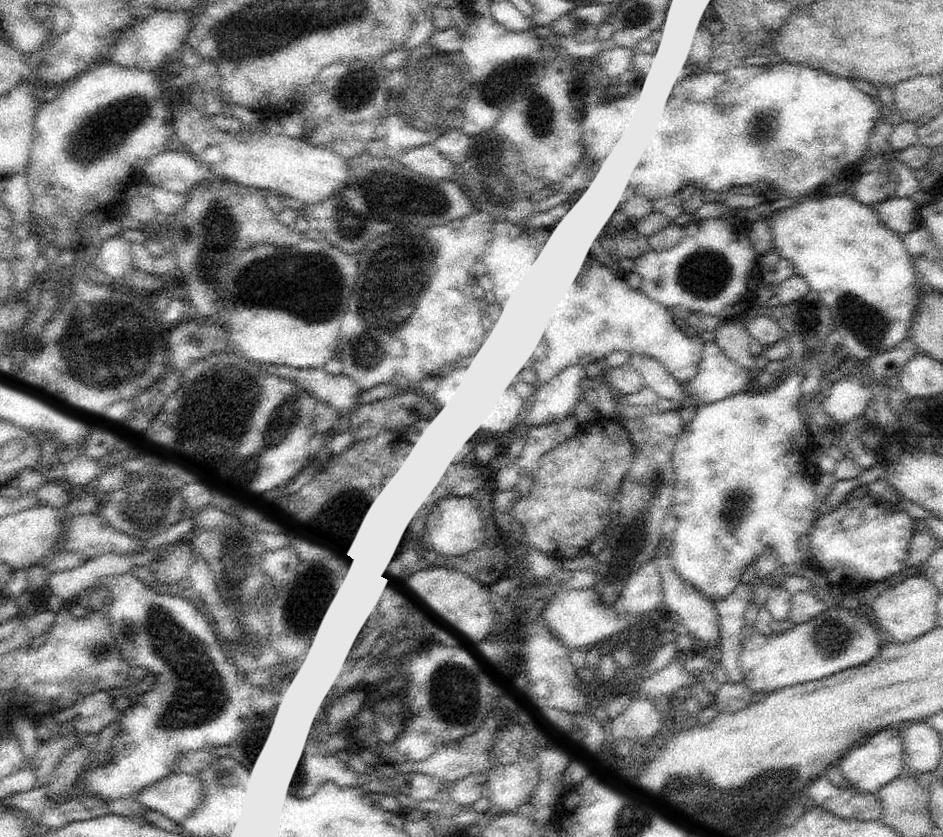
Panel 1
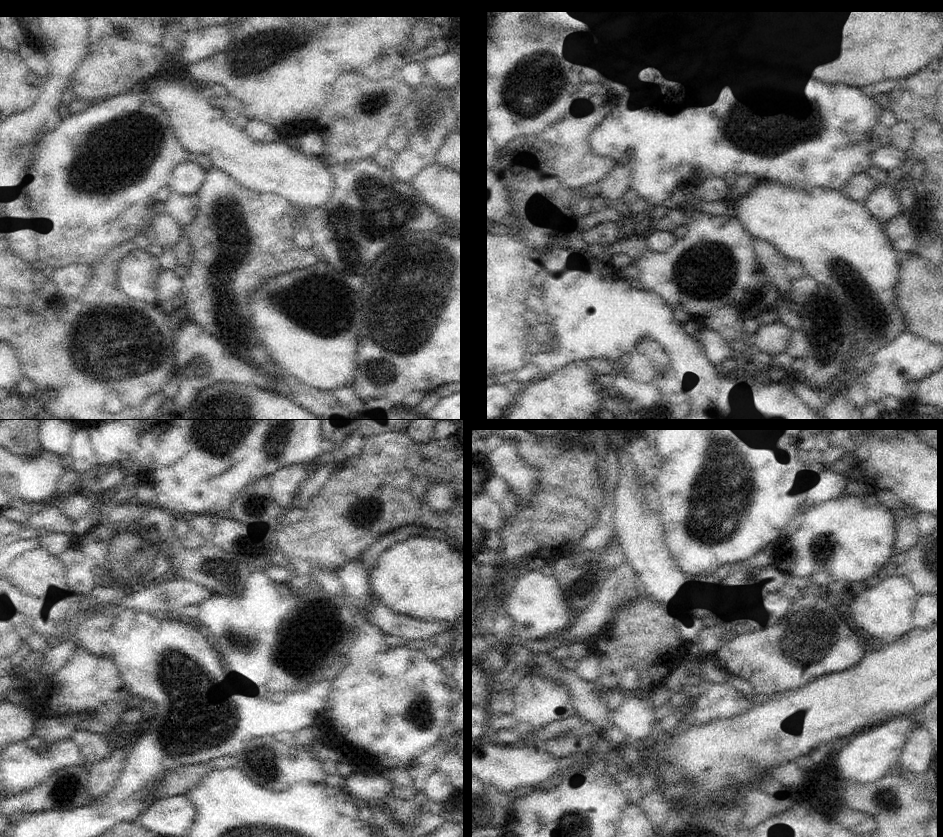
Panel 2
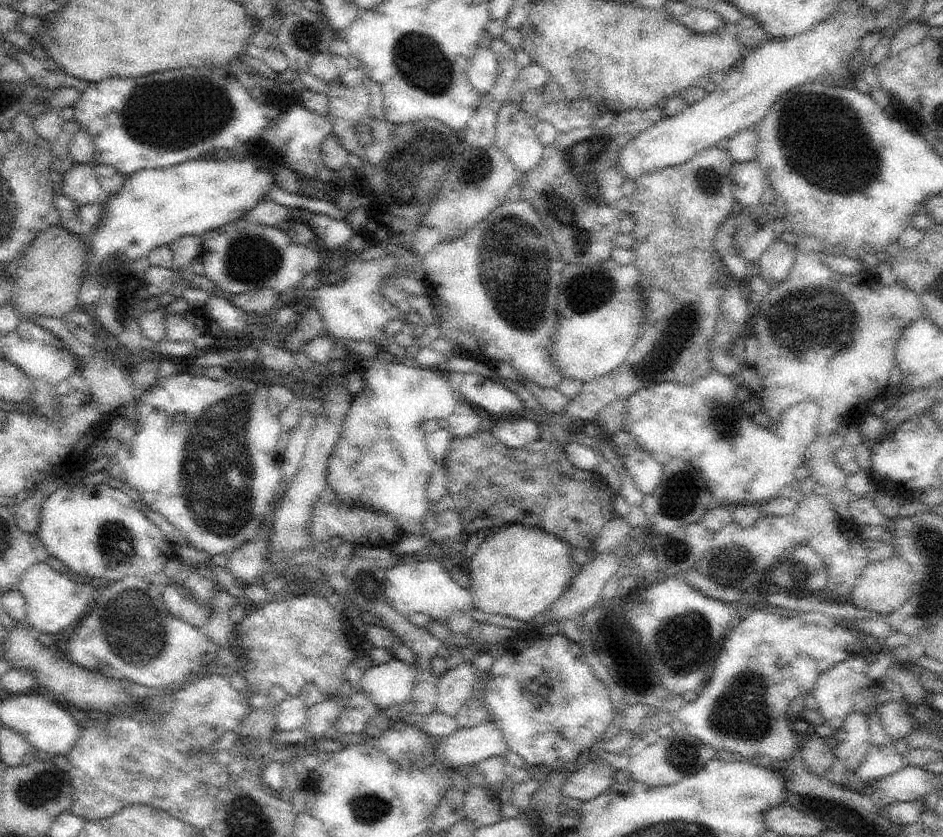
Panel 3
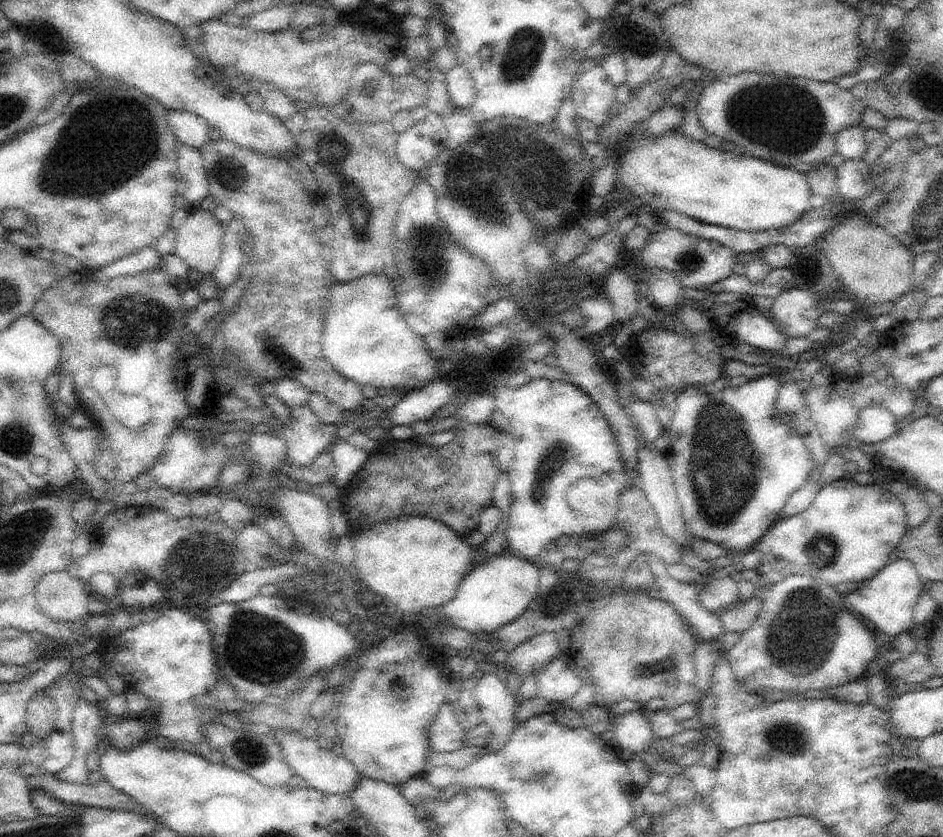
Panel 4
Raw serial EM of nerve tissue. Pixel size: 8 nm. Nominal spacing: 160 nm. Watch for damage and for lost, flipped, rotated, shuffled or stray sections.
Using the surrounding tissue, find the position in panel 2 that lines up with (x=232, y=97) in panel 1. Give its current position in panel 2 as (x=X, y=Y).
(x=247, y=116)

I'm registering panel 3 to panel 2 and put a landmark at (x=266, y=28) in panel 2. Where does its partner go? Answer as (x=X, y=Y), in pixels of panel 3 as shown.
(x=664, y=11)

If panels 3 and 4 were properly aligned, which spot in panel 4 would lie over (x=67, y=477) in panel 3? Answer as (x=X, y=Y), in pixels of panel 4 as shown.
(x=875, y=477)

